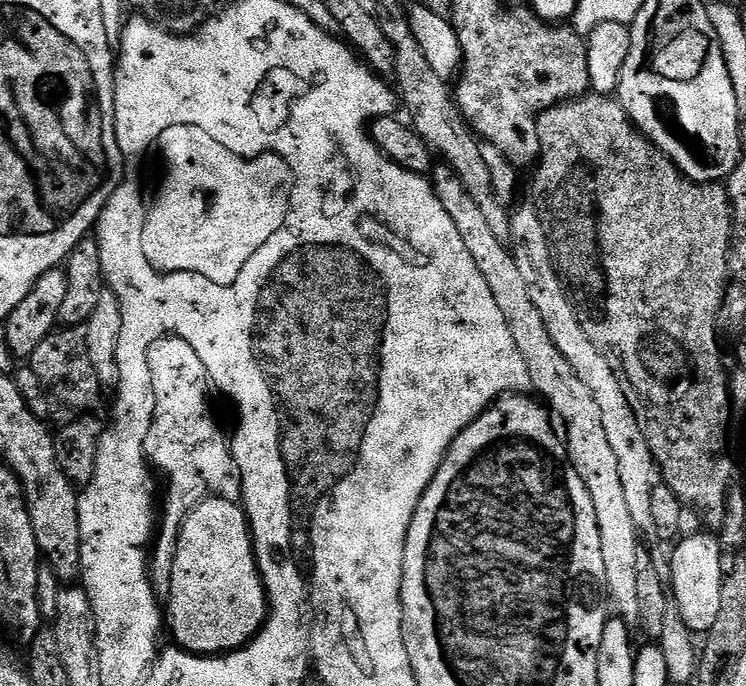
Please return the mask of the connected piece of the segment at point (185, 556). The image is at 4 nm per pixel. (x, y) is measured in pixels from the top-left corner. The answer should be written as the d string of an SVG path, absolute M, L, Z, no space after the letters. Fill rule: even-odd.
M215 494L209 495L200 501L196 508L184 520L184 524L180 527L180 537L178 538L178 546L174 554L174 566L170 574L170 586L166 593L168 599L168 608L166 604L166 628L172 631L172 636L177 645L183 651L193 654L199 654L205 658L215 657L217 654L227 654L235 652L247 645L252 637L264 627L264 621L268 614L268 597L264 590L264 582L260 574L260 565L256 562L256 550L252 542L252 530L250 521L246 515L245 509L239 503L236 504L232 500L223 500Z

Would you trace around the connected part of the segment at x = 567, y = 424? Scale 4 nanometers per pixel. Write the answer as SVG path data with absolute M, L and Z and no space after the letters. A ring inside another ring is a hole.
M438 168L435 169L437 172L436 180L434 179L438 202L442 202L442 210L450 214L450 222L454 222L462 243L466 245L466 250L470 250L470 258L474 258L474 266L482 270L482 278L486 278L486 286L490 286L490 294L494 294L494 302L498 302L498 310L502 310L502 318L506 318L506 326L510 326L510 334L514 334L514 342L526 362L526 370L530 370L532 388L545 396L543 399L553 421L562 429L562 439L570 462L574 470L578 470L578 478L582 478L590 494L590 502L594 502L598 534L602 538L607 599L614 612L616 607L615 615L625 624L639 625L638 554L642 550L642 536L637 532L634 520L630 518L630 510L626 507L614 450L610 450L610 442L606 439L606 432L602 430L594 398L590 398L590 390L582 386L578 374L570 370L570 362L562 358L562 350L554 346L550 334L546 331L546 322L542 322L542 314L538 314L534 302L530 302L530 294L526 290L524 279L518 270L518 262L514 262L509 245L494 238L482 210L478 210L478 204L470 198L470 194L466 194L466 186L462 186L462 182L451 168Z

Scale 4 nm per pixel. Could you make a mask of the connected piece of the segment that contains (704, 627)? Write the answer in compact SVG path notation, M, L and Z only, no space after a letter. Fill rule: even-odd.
M702 530L698 535L683 537L678 543L680 544L669 555L671 574L668 582L672 600L687 628L693 635L702 636L714 626L720 611L722 578L720 539L715 533Z

